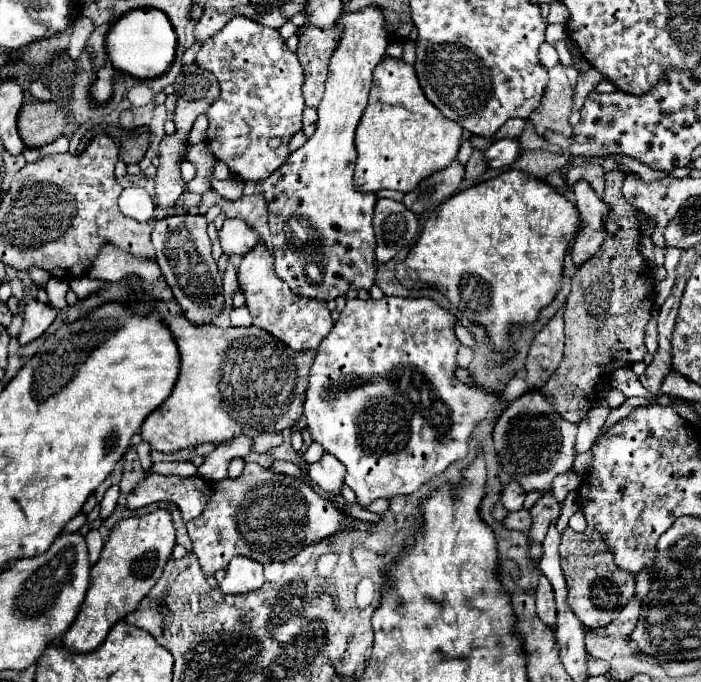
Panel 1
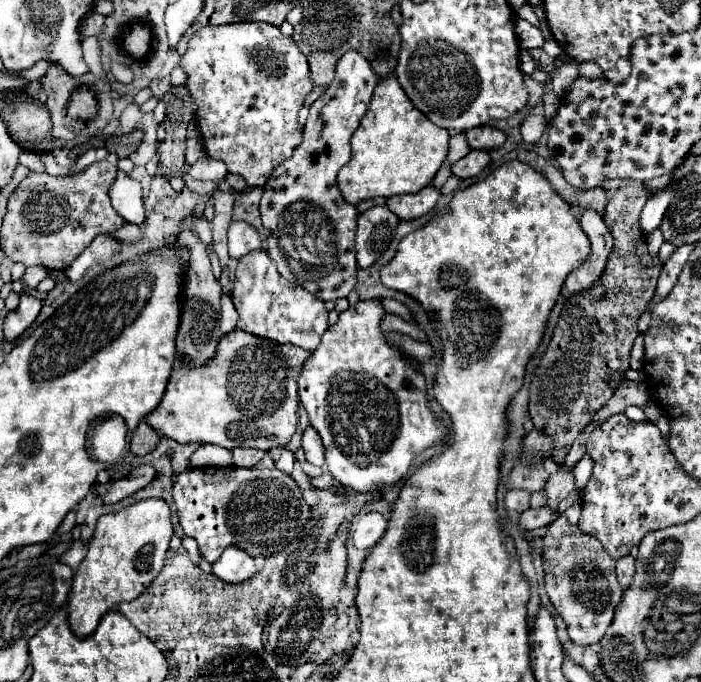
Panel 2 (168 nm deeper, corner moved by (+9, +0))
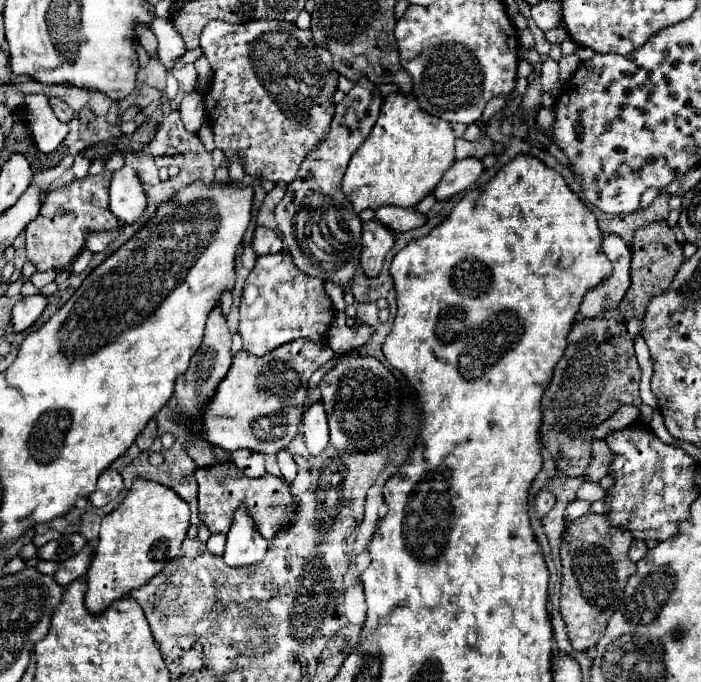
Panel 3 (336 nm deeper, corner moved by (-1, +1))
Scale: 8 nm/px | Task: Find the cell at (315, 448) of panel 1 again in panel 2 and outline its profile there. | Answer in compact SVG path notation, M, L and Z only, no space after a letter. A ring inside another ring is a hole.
M283 450L281 458L277 460L277 468L283 470L283 472L291 472L293 464L295 464L295 454L291 450Z

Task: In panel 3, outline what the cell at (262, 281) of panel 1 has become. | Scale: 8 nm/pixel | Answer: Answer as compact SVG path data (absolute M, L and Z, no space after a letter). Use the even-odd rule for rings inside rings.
M289 253L263 255L257 259L255 269L249 273L243 297L241 297L241 321L239 333L243 337L243 349L255 357L263 357L269 351L305 337L313 343L327 341L327 329L333 321L333 305L325 295L323 281L299 271Z

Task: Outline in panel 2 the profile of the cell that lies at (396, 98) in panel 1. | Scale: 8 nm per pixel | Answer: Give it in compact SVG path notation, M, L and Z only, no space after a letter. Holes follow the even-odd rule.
M389 72L389 76L383 76L375 86L367 112L351 136L351 160L337 176L339 190L349 204L357 204L365 198L419 192L445 162L449 138L449 130L435 126L425 114L413 108L395 72Z

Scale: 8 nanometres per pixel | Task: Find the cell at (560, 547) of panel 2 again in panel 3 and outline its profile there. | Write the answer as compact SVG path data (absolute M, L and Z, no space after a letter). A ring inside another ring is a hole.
M589 513L567 523L561 545L561 617L575 651L587 651L593 647L603 637L609 615L621 607L627 577L635 573L635 563L627 555L631 541L631 533L609 525L607 515Z

